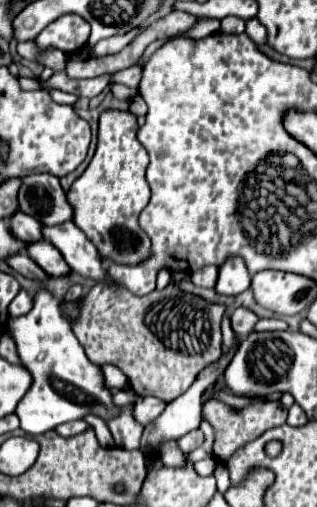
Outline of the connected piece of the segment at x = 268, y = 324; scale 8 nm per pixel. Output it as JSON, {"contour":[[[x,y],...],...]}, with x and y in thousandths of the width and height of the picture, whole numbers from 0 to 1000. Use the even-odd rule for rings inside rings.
{"contour":[[[817,629],[804,641],[804,653],[886,653],[886,649],[912,649],[905,637],[886,629]]]}

